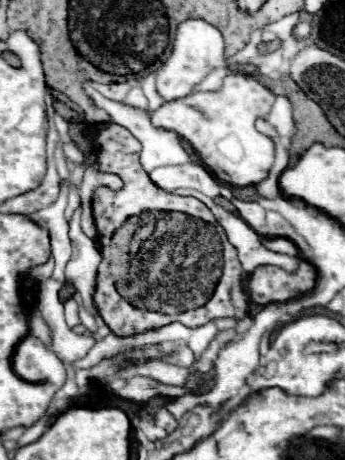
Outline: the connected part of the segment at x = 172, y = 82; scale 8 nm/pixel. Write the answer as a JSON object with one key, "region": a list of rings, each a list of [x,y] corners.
{"region":[[[186,20],[178,26],[172,56],[156,72],[156,90],[166,102],[184,98],[192,92],[192,86],[198,84],[210,70],[224,68],[224,62],[226,56],[224,56],[222,34],[204,20]]]}

